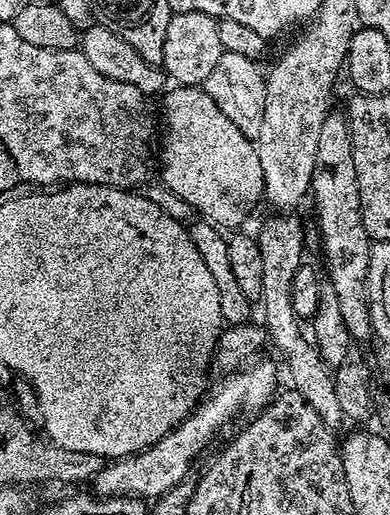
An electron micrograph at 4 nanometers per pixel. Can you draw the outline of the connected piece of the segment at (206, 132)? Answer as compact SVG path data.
M176 86L168 90L163 101L163 121L161 117L161 139L163 135L163 143L159 145L159 159L161 155L161 181L165 186L169 187L176 196L179 196L183 201L187 201L189 205L193 207L194 212L197 212L202 218L208 219L209 222L216 224L222 229L228 229L228 227L233 227L229 229L235 229L235 227L241 224L249 215L249 213L254 209L257 203L260 204L262 197L264 196L265 182L262 177L262 166L259 163L258 151L256 149L256 144L243 136L243 133L239 132L234 124L226 116L224 116L223 111L215 105L215 101L212 101L209 94L204 91L204 88L198 87L183 87Z

